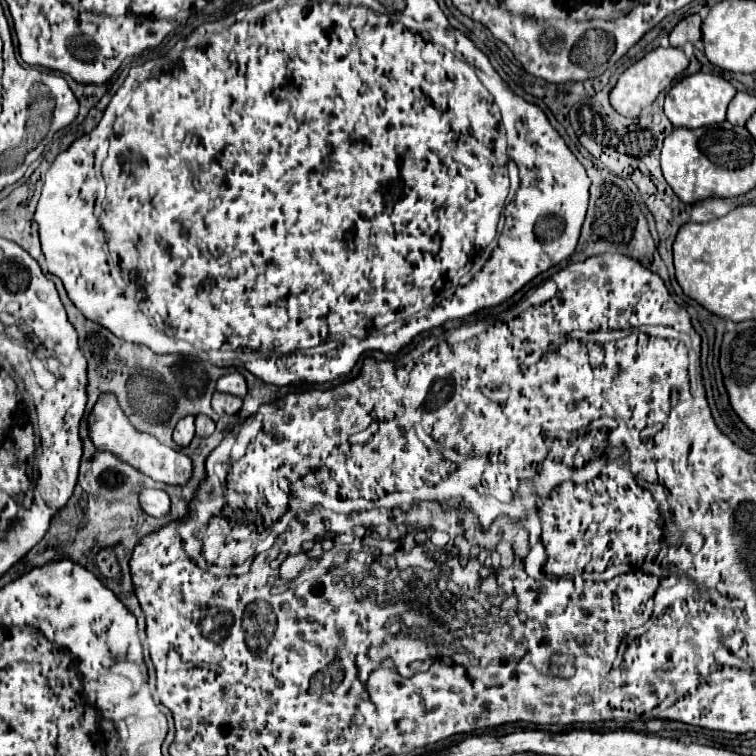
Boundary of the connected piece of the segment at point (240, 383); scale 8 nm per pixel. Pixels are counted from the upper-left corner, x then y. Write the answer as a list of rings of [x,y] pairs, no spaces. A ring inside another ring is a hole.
[[[231,372],[223,378],[217,380],[217,392],[225,392],[225,394],[233,394],[233,396],[239,396],[239,398],[245,398],[247,394],[247,384],[245,384],[245,378],[239,374],[239,372]]]

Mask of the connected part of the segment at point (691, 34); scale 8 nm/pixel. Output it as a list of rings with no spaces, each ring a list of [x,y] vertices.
[[[685,18],[685,20],[681,20],[675,28],[673,28],[673,32],[669,34],[669,42],[671,42],[671,46],[675,46],[675,48],[681,48],[685,42],[691,42],[691,40],[699,40],[701,38],[701,32],[699,30],[691,30],[691,22],[695,22],[695,24],[699,24],[699,18],[695,20],[691,20],[691,18]]]

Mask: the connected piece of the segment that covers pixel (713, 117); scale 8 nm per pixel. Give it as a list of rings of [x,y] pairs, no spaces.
[[[703,72],[685,76],[667,92],[665,116],[671,120],[671,124],[675,128],[679,128],[679,126],[701,128],[707,124],[717,124],[717,122],[725,120],[725,110],[727,110],[727,104],[733,100],[733,96],[735,96],[735,88],[721,76],[703,74]]]

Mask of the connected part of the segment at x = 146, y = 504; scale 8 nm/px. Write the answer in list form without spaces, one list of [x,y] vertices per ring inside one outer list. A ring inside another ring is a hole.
[[[155,488],[143,490],[139,500],[141,500],[141,508],[153,518],[161,518],[171,510],[171,498],[165,490],[155,490]]]

